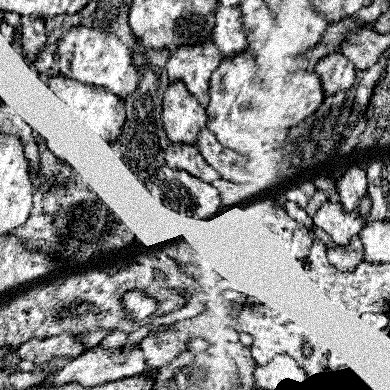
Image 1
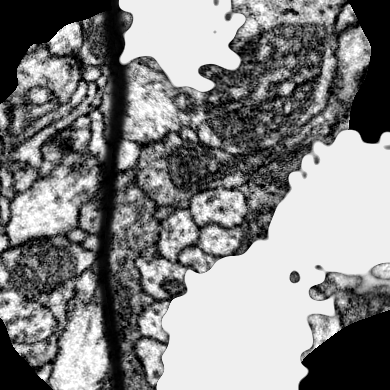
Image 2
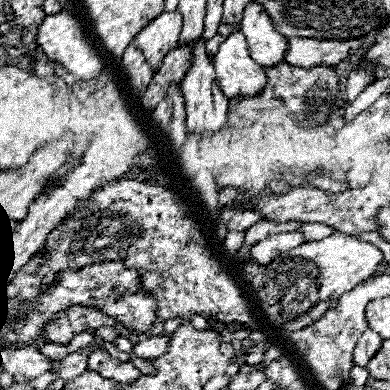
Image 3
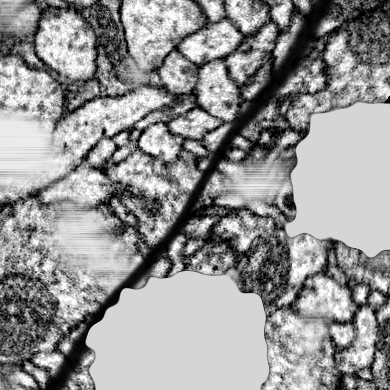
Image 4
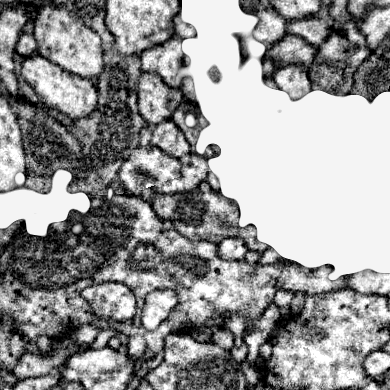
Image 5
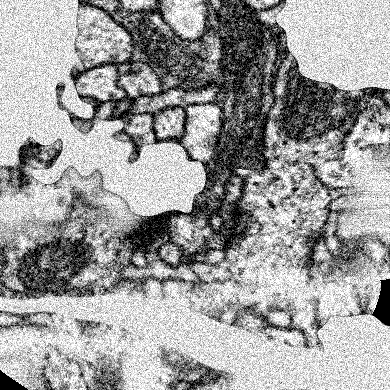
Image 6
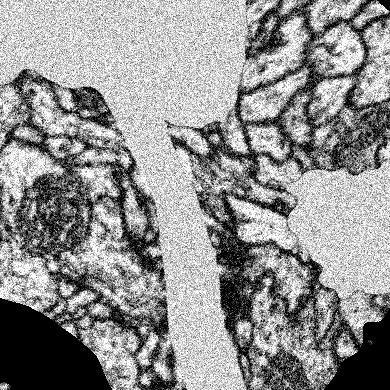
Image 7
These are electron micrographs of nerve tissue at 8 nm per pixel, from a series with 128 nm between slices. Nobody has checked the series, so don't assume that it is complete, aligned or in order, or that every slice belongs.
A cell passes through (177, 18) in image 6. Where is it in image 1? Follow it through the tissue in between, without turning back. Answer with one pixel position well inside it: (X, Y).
(97, 114)

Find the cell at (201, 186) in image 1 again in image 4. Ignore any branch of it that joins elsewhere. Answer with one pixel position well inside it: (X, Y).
(157, 141)

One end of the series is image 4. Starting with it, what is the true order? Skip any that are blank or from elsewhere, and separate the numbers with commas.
4, 7, 3, 6, 2, 5, 1

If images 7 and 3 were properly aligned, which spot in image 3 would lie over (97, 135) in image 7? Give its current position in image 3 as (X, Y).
(287, 202)

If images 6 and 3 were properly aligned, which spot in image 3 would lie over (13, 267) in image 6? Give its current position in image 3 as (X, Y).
(327, 87)

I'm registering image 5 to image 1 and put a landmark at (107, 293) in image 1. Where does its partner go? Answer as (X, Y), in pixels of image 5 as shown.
(137, 287)

